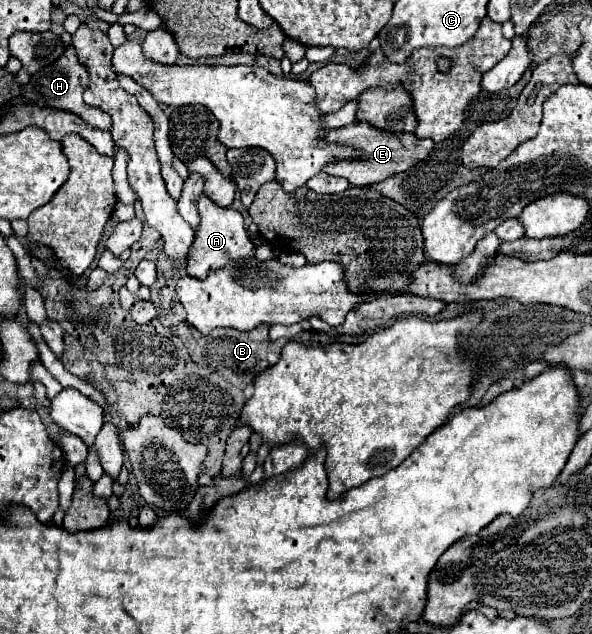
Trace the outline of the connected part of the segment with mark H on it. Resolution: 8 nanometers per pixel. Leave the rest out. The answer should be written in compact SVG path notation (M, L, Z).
M70 45L70 47L66 47L66 53L60 55L52 65L44 67L42 71L38 71L36 75L30 77L30 83L24 87L24 97L32 103L38 103L40 107L54 107L54 109L76 113L78 117L92 123L94 127L110 131L112 129L112 119L102 109L96 109L96 107L84 103L82 95L84 95L86 87L88 87L88 69L86 69L86 65L82 65L78 61L76 51Z

